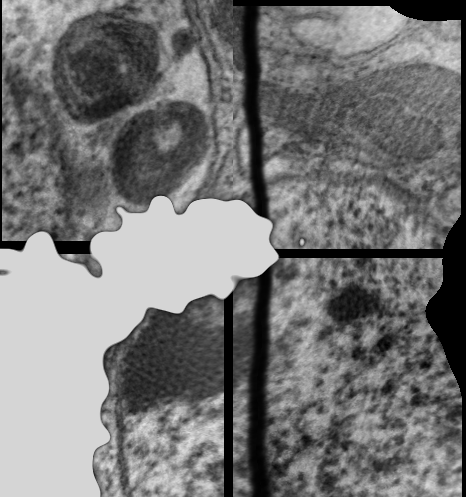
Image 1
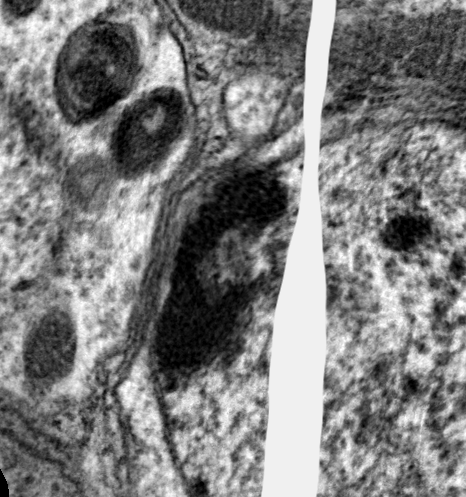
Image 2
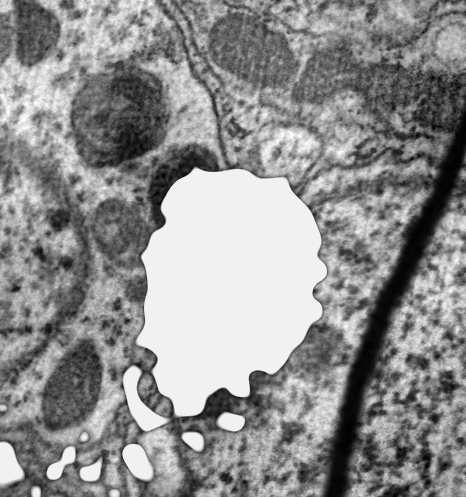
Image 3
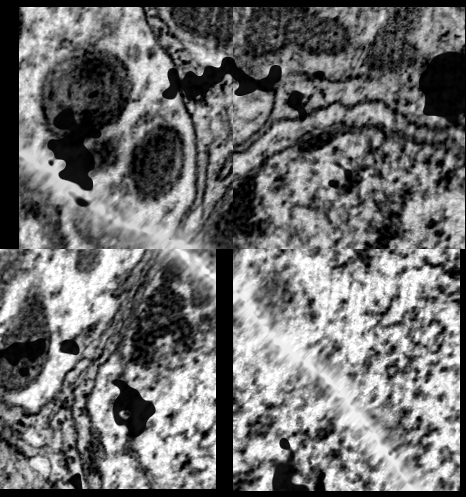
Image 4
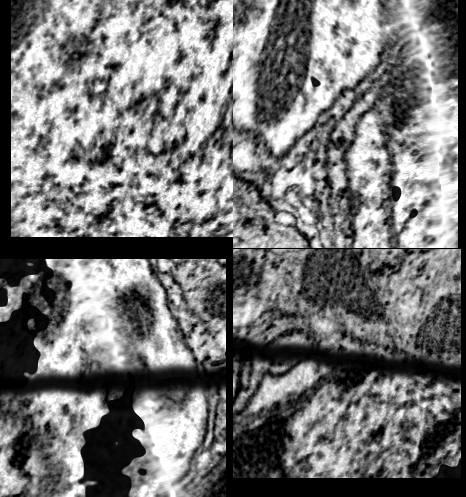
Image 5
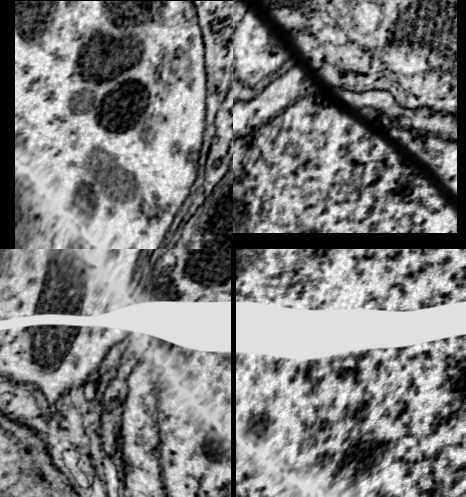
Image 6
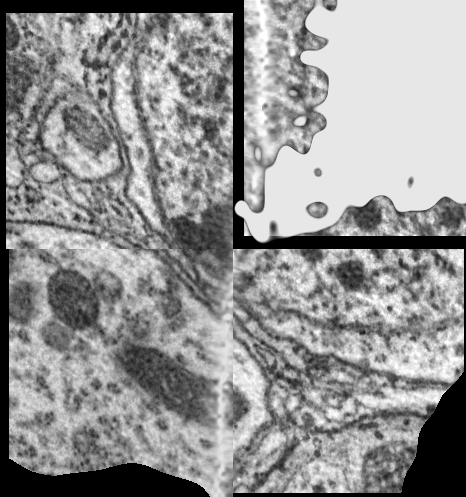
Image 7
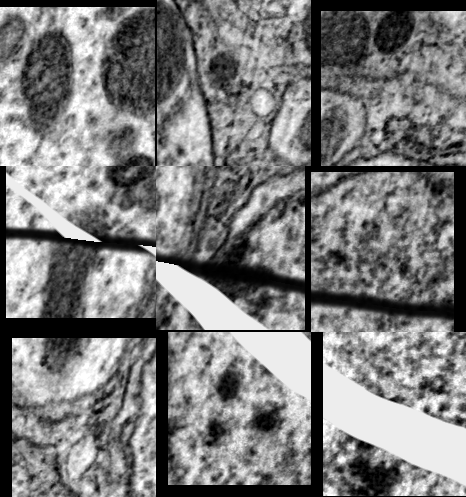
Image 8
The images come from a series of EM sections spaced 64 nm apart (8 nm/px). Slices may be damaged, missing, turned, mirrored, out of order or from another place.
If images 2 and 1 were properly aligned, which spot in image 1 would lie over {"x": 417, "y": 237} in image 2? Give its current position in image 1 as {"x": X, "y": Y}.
{"x": 363, "y": 310}

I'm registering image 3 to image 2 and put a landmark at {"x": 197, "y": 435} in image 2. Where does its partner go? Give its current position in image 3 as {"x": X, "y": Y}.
{"x": 224, "y": 494}

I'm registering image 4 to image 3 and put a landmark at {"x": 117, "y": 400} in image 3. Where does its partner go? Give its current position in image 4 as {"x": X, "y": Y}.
{"x": 65, "y": 369}

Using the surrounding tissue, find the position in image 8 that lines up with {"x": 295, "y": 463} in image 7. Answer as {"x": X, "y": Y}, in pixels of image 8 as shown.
{"x": 16, "y": 458}

